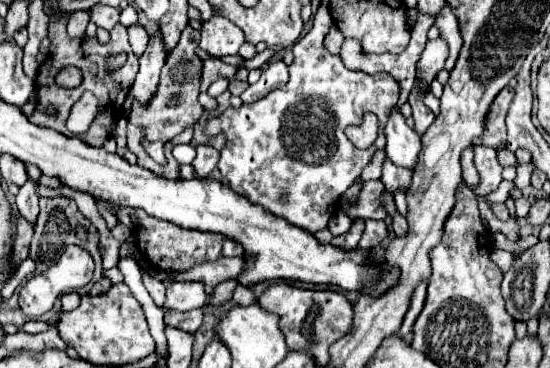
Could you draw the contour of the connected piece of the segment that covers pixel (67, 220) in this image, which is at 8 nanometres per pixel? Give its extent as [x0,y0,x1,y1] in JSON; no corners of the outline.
[29,197,103,293]

